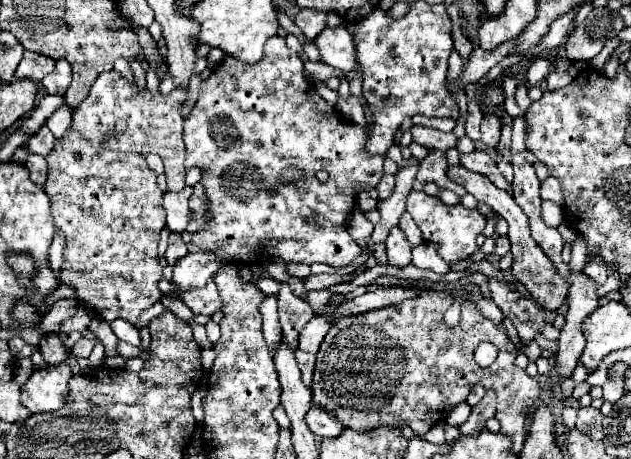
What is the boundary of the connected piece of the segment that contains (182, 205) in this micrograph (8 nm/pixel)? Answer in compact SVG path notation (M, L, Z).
M185 187L179 193L165 193L163 195L163 209L167 211L167 225L175 233L183 233L187 229L189 217L189 197L193 187Z

